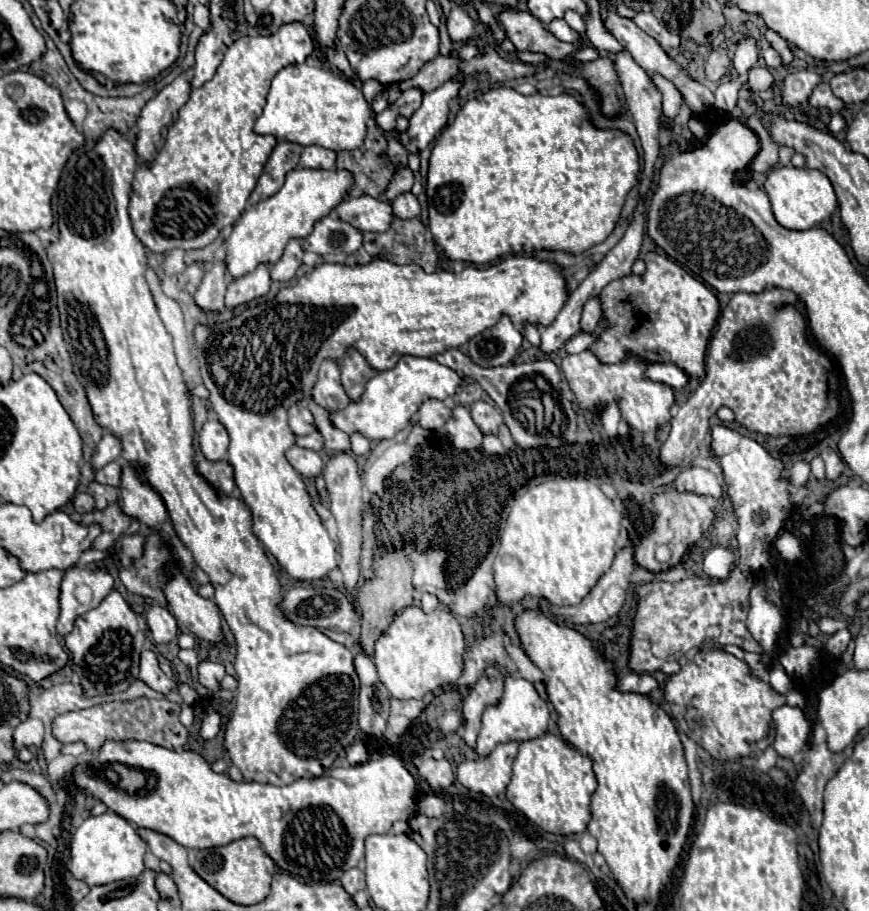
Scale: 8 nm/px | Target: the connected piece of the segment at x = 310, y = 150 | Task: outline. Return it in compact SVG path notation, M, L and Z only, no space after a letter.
M305 146L299 166L315 168L315 170L333 170L335 168L335 152L323 148L323 146Z

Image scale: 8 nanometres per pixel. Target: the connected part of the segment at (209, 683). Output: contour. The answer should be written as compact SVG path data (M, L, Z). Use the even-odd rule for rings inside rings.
M199 662L197 664L197 678L199 678L199 684L209 688L211 692L217 692L219 690L219 682L221 678L225 676L225 668L221 664L215 664L215 662Z

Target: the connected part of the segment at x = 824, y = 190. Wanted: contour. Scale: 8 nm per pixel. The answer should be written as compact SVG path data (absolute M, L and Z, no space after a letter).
M775 168L767 172L763 188L771 200L777 222L789 230L809 230L813 226L819 226L837 208L837 196L833 192L833 186L829 184L829 178L823 172L811 168Z

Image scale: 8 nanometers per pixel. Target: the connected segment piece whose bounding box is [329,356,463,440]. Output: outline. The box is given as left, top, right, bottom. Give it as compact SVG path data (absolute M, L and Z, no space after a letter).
M403 356L395 368L379 372L367 382L359 402L351 402L345 410L331 414L329 418L337 430L343 430L347 434L361 432L369 440L393 438L399 430L407 426L411 416L419 410L419 406L425 400L429 398L447 400L455 394L461 382L463 382L461 374L449 370L449 366L439 364L435 358Z

